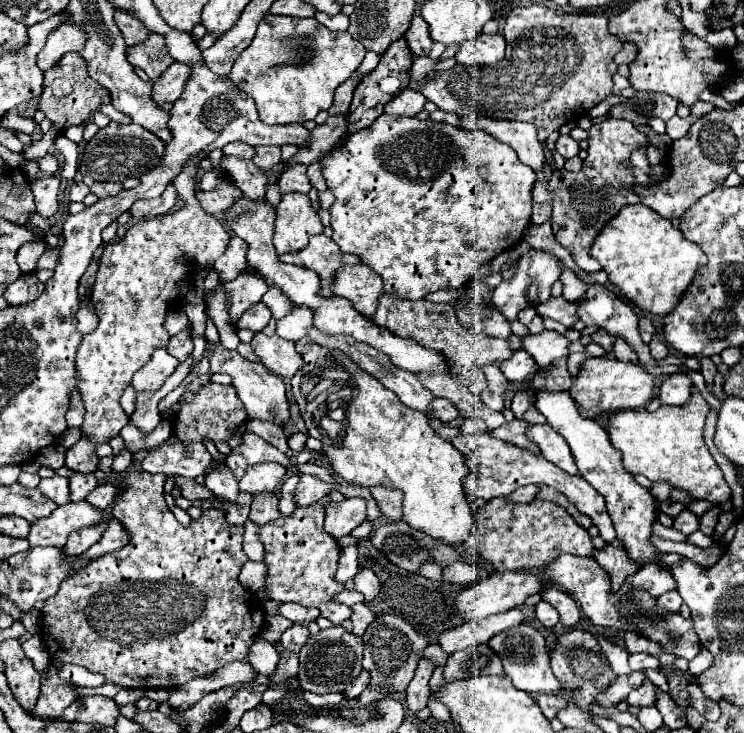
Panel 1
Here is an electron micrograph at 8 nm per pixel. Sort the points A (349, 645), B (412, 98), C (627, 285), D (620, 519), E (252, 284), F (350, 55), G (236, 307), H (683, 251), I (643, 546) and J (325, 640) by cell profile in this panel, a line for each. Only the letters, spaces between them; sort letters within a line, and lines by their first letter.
A J
B
C H
D I
E G
F

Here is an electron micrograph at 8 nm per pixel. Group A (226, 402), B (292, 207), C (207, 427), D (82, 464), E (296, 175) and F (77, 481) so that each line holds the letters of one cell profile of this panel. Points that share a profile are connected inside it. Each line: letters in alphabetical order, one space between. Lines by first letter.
A C
B
D
E
F

